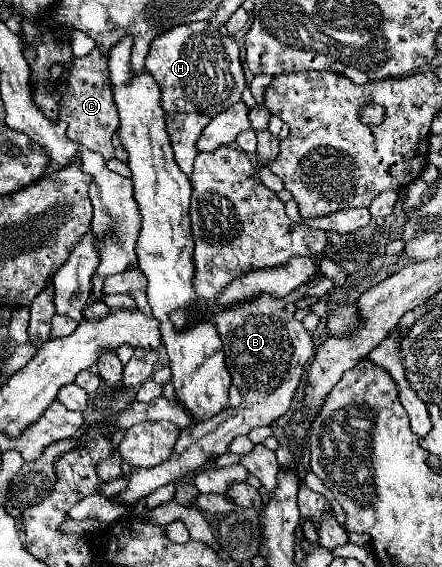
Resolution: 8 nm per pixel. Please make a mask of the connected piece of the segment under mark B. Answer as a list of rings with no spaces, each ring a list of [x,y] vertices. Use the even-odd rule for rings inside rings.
[[[323,274],[279,300],[271,298],[269,294],[263,294],[251,302],[213,314],[215,328],[225,346],[225,364],[231,372],[233,384],[243,394],[243,404],[239,408],[229,408],[205,422],[197,422],[181,430],[169,460],[153,468],[133,468],[129,484],[125,490],[119,492],[117,502],[133,506],[141,498],[155,492],[159,486],[183,480],[191,472],[203,468],[211,458],[225,454],[233,438],[245,436],[257,426],[271,426],[289,410],[291,398],[303,378],[303,366],[315,354],[311,334],[299,320],[293,318],[295,302],[301,300],[307,288],[317,284],[321,278]]]

